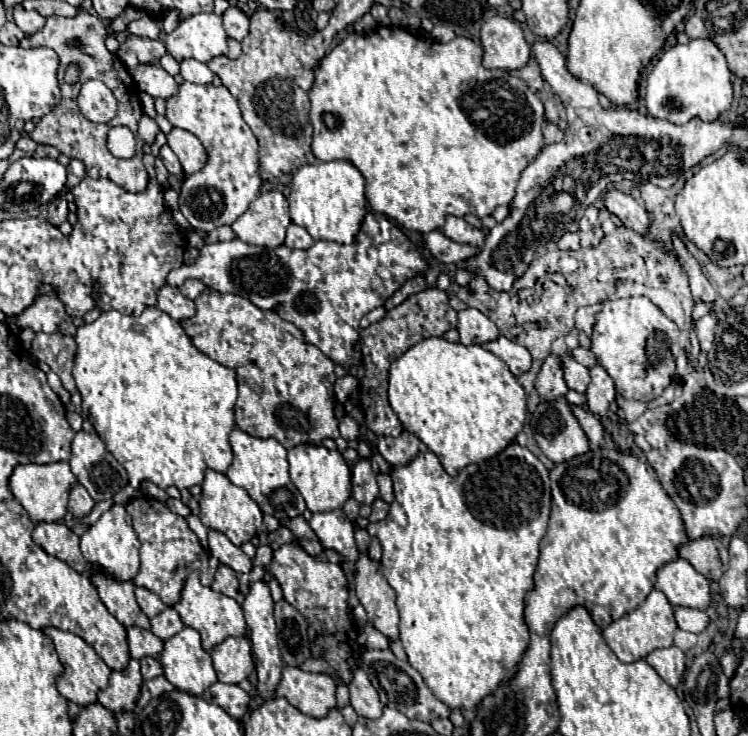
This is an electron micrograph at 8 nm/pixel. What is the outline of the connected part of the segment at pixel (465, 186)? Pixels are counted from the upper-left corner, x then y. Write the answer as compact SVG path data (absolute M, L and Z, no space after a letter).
M378 26L376 30L368 34L356 34L350 32L336 48L332 48L330 54L320 58L318 66L314 68L314 84L308 90L310 98L310 122L314 128L312 134L312 154L318 160L330 162L330 160L348 160L352 162L362 176L366 178L366 198L374 212L380 212L398 224L402 224L408 230L416 232L432 232L440 230L442 222L448 214L463 217L466 214L476 214L478 218L484 218L486 214L492 214L492 210L500 204L510 204L512 196L516 194L516 182L518 174L536 158L536 154L544 146L542 136L542 122L544 122L544 106L540 98L526 86L524 80L512 76L506 70L488 70L482 66L482 46L470 38L458 36L448 44L440 44L436 40L424 40L414 34L410 34L404 28L398 26Z

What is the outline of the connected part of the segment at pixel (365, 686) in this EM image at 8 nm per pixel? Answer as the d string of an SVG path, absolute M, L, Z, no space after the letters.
M360 666L352 668L352 680L348 688L350 688L350 704L358 716L378 718L382 714L384 706L378 698L378 692L368 680L368 674Z

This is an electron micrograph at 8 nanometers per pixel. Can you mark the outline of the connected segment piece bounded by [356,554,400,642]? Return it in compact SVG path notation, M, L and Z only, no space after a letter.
M360 554L360 560L356 562L356 596L368 612L372 626L390 642L398 640L396 594L382 576L380 562L370 560L366 554Z

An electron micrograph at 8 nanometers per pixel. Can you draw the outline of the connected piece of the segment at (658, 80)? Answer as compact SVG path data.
M690 40L688 44L672 46L658 58L654 70L648 76L646 108L654 118L662 118L672 124L686 124L692 118L714 122L720 118L722 112L730 108L730 104L732 104L732 72L726 66L724 54L710 40Z

